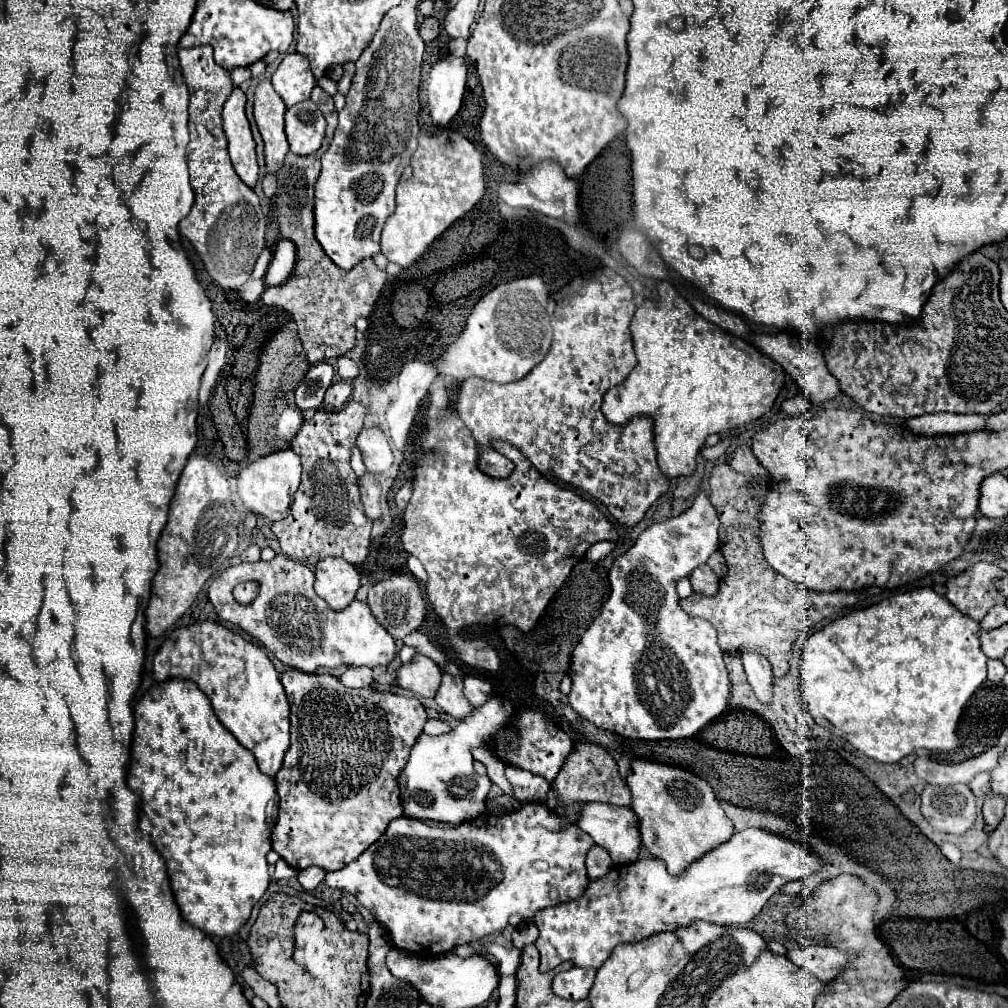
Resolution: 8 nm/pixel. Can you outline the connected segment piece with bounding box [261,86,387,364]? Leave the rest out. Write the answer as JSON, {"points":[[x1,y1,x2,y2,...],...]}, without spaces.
{"points":[[319,86,313,88,311,100,321,108,327,120,327,134,323,146,309,156,295,156,287,154,283,168,277,172,277,208,273,210,279,226,281,238,291,240,296,246,297,262,293,274,275,288,265,288,263,302,269,306,279,306,287,310,299,328,299,338,303,342,303,350,311,364,325,362,327,358,339,358,355,348,355,320,367,318,373,310,375,300,379,298,381,288,387,282,387,272,379,270,371,258,359,262,353,270,345,272,337,268,323,252,319,242,313,234,313,184,319,178,321,170,321,156,329,148,333,132,337,128,337,110,333,106,333,98,321,90]]}

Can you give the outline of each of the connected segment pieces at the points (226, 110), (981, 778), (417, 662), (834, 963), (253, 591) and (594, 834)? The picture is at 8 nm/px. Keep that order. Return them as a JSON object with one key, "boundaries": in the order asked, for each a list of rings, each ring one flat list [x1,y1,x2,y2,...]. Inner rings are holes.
{"boundaries":[[[235,88,229,100,223,106,223,130,229,142,229,156,237,176,253,188,259,176,255,140,245,116,245,94,241,88]],[[987,772,977,774,977,776,971,780,969,788,973,790,975,796,987,796,987,794,989,794,989,774,987,774]],[[415,654,411,662,401,664,397,668,397,684,405,690,411,690,417,696,433,698,439,682,441,682,439,666,423,654]],[[805,946,787,952,787,958,805,968,821,982,828,982,843,972,843,964,847,962,847,958,851,960,853,956,847,956,843,950,837,948,833,950,831,946]],[[245,582,245,584,239,584,235,588,235,598,241,604,249,604,255,596,257,596,257,584,255,582]],[[585,802,581,812,579,812,579,820,577,826,587,832,595,844,601,844,609,854,611,860,615,864,629,864,635,862,639,856,639,848,641,848,641,838,639,838,639,818,635,816,635,812,627,806,615,806,609,802]]]}

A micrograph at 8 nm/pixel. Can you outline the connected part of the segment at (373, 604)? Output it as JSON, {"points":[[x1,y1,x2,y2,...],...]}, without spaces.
{"points":[[395,574,389,580,377,582,371,590,369,590,369,598,367,604,373,612,373,616,379,620,379,624,395,638,395,640,403,640,409,632,417,630,425,618,425,602,419,590,417,580,413,580,411,576,405,574]]}

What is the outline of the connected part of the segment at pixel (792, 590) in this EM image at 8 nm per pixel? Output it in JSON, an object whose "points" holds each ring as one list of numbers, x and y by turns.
{"points":[[739,446,731,458,731,462,715,466,709,478,709,486,711,486,711,504,719,514,721,526,719,526,719,552,723,554,729,572,725,578,721,578,719,584,719,592,713,598,705,598,699,594,691,594,689,598,681,600,681,608,691,614,691,616,701,616,705,620,709,620,715,630,717,630,717,642,719,648,723,652,739,652,743,648,749,646,749,650,761,652,773,666,773,676,781,678,789,672,789,658,791,658,791,648,795,644,795,640,799,638,799,632,803,630,811,630,811,628,821,628,825,622,831,622,851,610,857,610,861,606,867,606,867,596,865,594,857,594,857,592,811,592,809,588,797,584,797,582,789,582,787,578,783,578,781,574,773,572,773,568,765,562,761,548,757,544,757,520,755,514,759,512,759,500,753,500,755,496,749,494,747,490,747,476,755,476,755,474,765,474,761,470,761,464,757,464,753,452,749,446]]}

